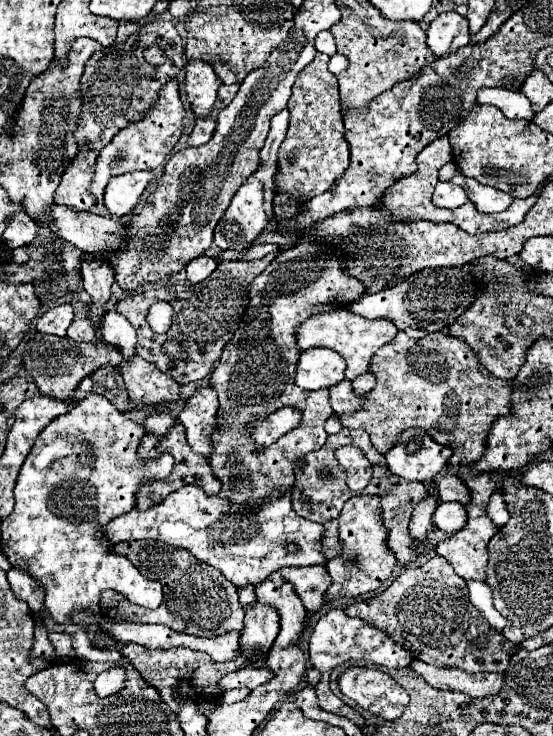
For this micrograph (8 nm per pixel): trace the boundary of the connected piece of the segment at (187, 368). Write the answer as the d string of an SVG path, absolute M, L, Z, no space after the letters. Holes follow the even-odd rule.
M268 254L260 260L252 260L252 262L222 262L210 276L208 280L202 280L200 284L188 284L188 286L166 286L160 290L148 290L142 294L132 294L124 300L118 302L118 314L122 314L124 318L128 318L128 322L136 328L138 332L138 346L136 352L156 364L156 368L168 376L172 376L178 384L190 384L190 382L198 382L204 376L208 376L216 364L216 360L222 354L222 348L228 344L228 340L232 340L234 332L238 330L238 324L242 322L242 316L250 304L248 298L248 286L252 284L252 280L262 274L266 270L266 266L274 260L274 254ZM156 300L168 300L174 306L174 324L172 328L164 334L164 336L156 336L152 334L148 322L146 322L146 314L148 308L156 302ZM176 338L182 342L182 346L186 348L186 352L190 354L190 362L178 362L168 358L166 354L160 352L160 346L170 340Z

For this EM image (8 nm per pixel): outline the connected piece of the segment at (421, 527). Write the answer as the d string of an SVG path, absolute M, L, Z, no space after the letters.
M428 484L428 496L416 506L416 512L410 520L410 534L414 538L424 538L426 532L432 528L432 512L438 504L440 500L436 500L436 486Z

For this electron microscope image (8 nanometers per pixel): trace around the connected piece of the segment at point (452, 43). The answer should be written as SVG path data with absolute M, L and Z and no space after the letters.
M458 12L440 14L426 30L426 44L436 56L454 52L470 42L468 20Z

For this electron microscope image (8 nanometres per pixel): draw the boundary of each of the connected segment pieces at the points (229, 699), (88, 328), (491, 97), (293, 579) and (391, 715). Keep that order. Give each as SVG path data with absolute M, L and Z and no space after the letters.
M248 688L230 690L230 692L226 692L226 694L220 698L220 702L218 702L218 704L232 704L232 702L240 702L240 700L244 700L248 694L250 694L250 690L248 690Z
M76 318L70 324L66 336L76 342L90 342L92 340L92 324L88 324L88 318Z
M482 88L482 92L478 94L478 104L492 104L500 108L508 118L526 118L526 120L534 118L530 102L524 98L520 90Z
M290 566L282 568L280 572L296 588L296 594L300 596L308 612L316 612L322 606L322 596L332 584L326 566Z
M364 666L348 668L338 678L338 688L358 706L384 720L400 718L408 706L408 694L382 670Z

